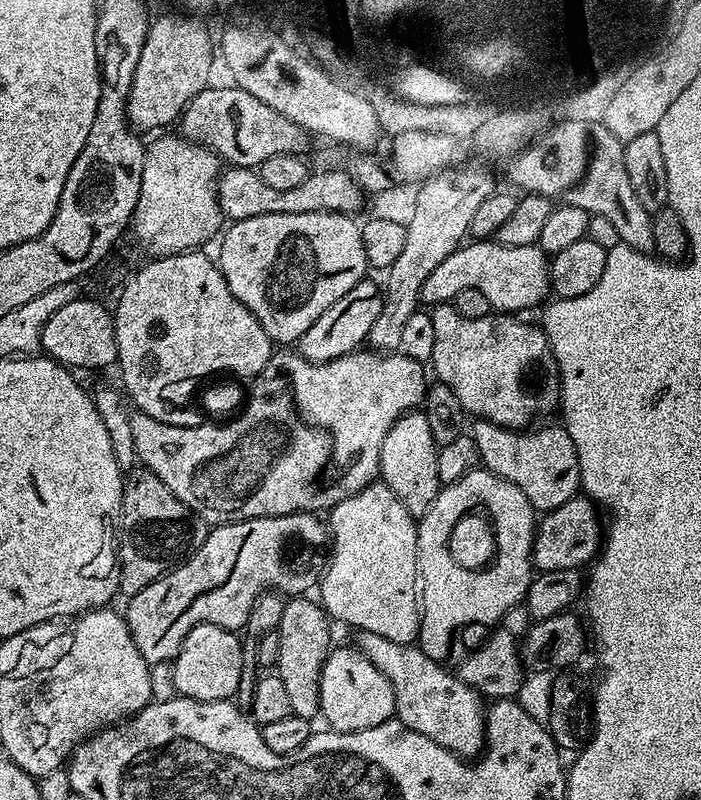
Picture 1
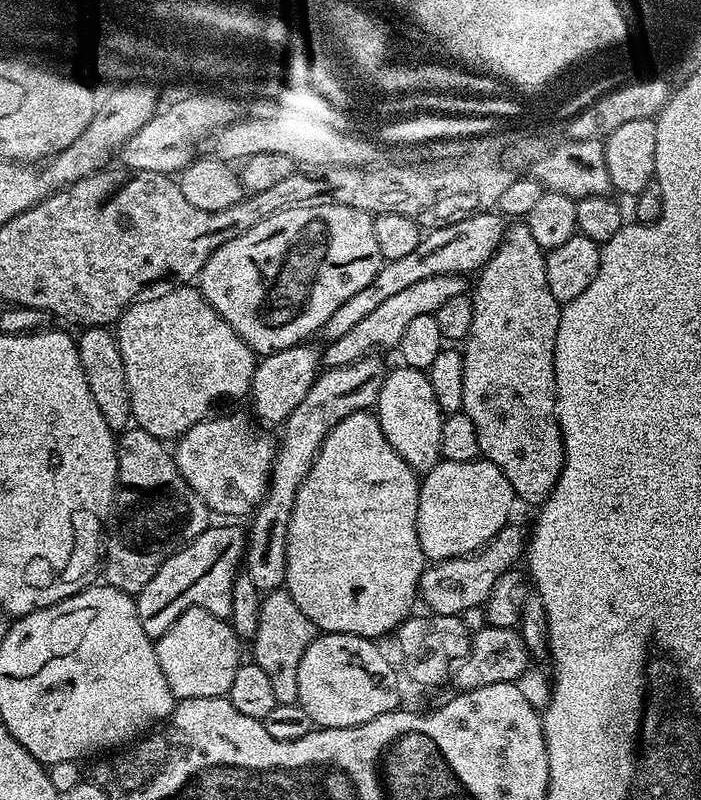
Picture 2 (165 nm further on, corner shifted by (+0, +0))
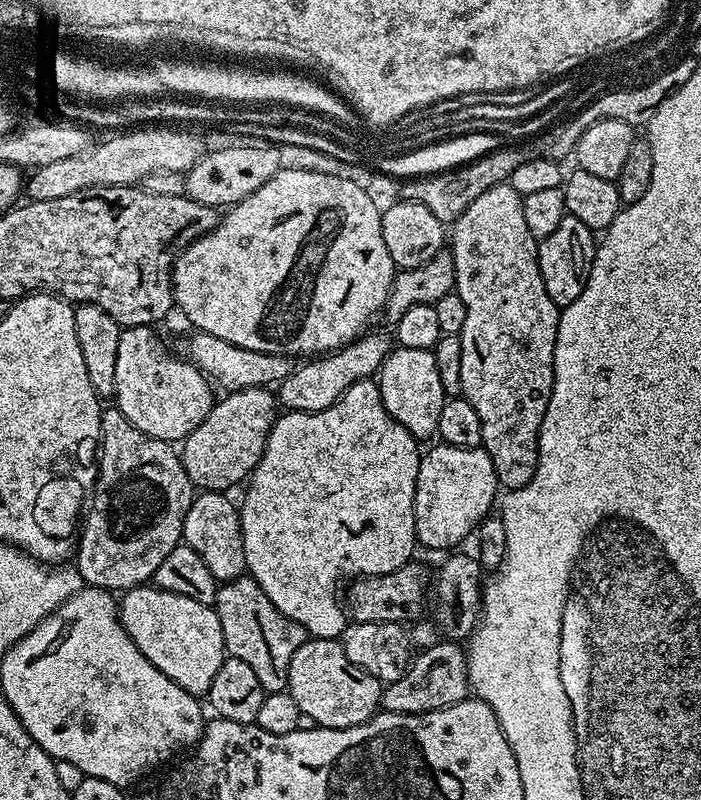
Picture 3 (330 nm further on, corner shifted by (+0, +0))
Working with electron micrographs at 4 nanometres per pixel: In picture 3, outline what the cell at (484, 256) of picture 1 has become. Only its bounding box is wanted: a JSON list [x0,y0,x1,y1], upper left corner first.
[278,331,390,412]

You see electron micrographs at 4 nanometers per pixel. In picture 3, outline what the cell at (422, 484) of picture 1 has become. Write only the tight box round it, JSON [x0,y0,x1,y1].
[378,347,446,438]

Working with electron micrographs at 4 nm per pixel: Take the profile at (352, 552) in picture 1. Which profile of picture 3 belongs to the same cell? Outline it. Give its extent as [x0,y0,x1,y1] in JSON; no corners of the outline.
[239,379,422,640]

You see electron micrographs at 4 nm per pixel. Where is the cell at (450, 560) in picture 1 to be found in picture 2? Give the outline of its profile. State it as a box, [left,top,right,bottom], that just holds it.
[418,458,514,561]

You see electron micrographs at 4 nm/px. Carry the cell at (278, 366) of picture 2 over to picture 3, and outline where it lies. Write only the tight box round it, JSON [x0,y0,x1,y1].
[178,388,278,493]

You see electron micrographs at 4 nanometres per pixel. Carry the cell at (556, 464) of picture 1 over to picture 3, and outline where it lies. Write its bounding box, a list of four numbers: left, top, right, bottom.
[450,182,561,490]

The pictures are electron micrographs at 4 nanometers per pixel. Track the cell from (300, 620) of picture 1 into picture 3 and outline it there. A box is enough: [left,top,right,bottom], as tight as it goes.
[214,574,310,693]

